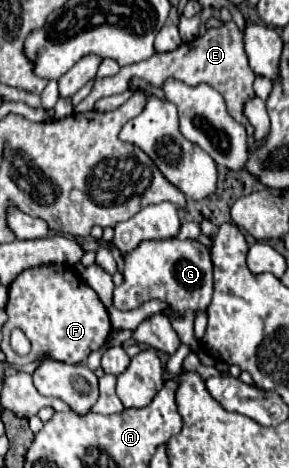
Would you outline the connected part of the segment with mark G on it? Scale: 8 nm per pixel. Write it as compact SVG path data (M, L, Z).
M151 239L141 241L131 253L125 253L123 267L123 285L115 287L115 307L121 311L131 311L143 305L149 299L167 301L173 311L179 315L171 317L175 331L183 345L193 353L199 351L199 341L193 333L193 319L197 309L207 309L213 295L213 263L211 249L199 241L181 241L173 239Z

